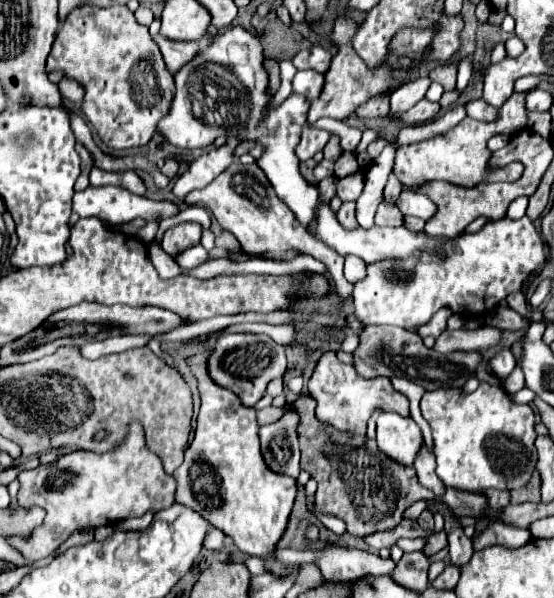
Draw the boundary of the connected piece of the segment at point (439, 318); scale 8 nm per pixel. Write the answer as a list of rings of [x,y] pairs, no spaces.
[[[441,308],[427,324],[423,324],[423,326],[419,326],[417,328],[417,334],[421,336],[421,338],[425,338],[425,336],[433,336],[433,338],[437,338],[445,328],[447,328],[447,320],[449,320],[449,316],[451,316],[451,310],[449,308]]]

